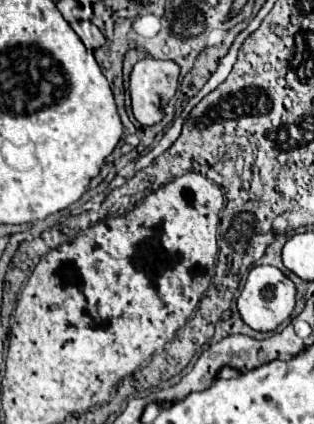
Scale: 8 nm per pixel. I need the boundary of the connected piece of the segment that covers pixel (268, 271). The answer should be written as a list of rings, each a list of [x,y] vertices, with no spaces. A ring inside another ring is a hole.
[[[261,265],[261,267],[253,267],[249,271],[245,287],[237,299],[237,307],[239,307],[243,321],[251,329],[267,333],[267,331],[277,329],[283,321],[289,319],[289,315],[293,313],[293,307],[295,307],[295,293],[297,293],[297,289],[295,289],[293,281],[283,271],[279,271],[273,265]]]

